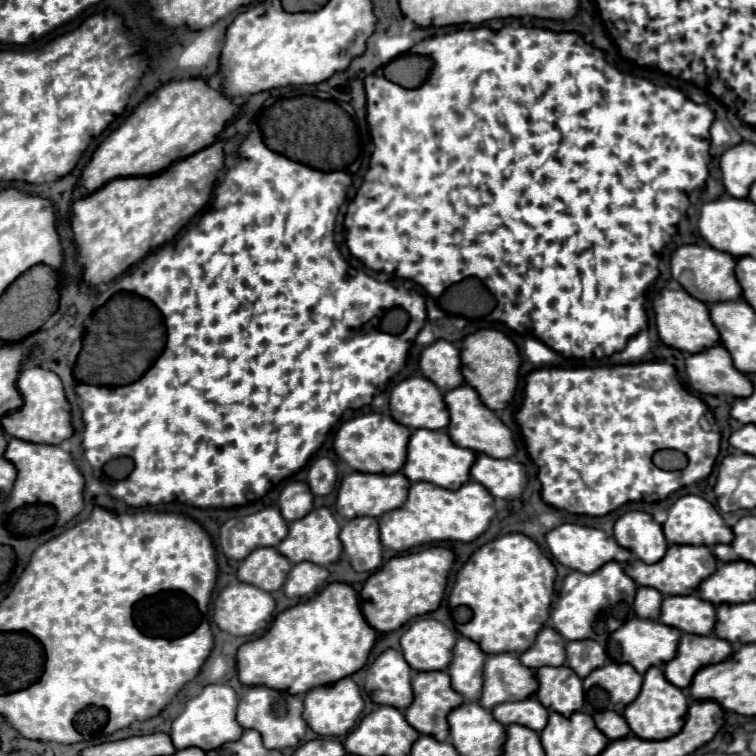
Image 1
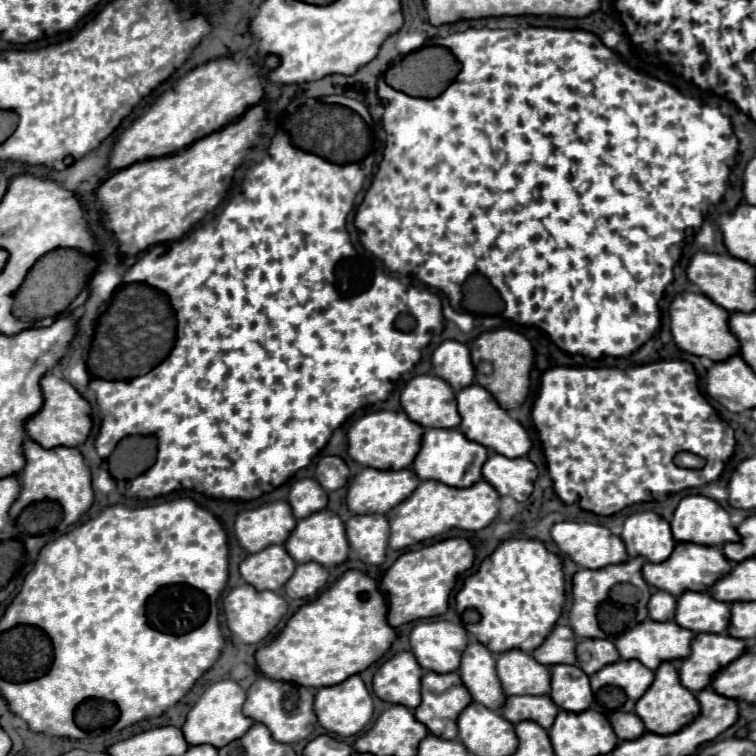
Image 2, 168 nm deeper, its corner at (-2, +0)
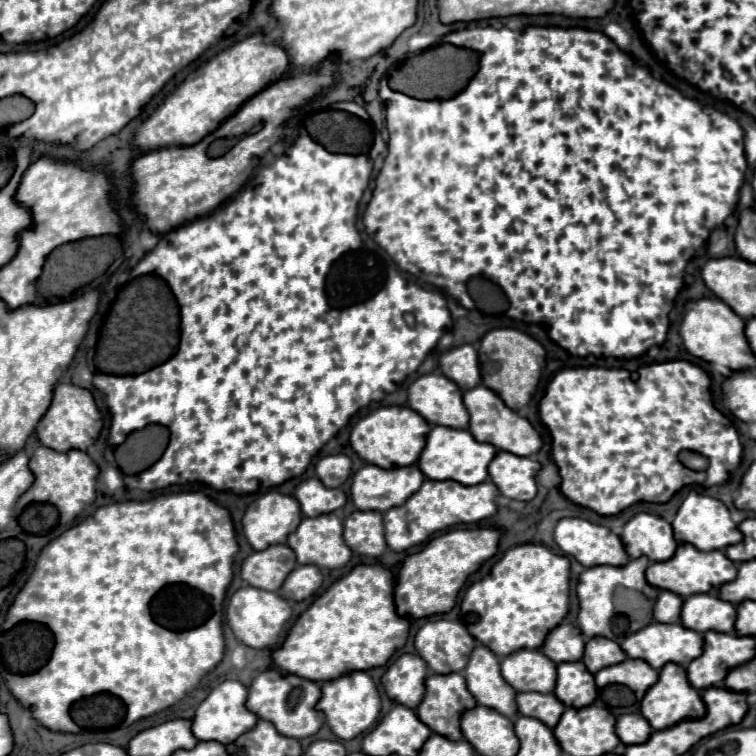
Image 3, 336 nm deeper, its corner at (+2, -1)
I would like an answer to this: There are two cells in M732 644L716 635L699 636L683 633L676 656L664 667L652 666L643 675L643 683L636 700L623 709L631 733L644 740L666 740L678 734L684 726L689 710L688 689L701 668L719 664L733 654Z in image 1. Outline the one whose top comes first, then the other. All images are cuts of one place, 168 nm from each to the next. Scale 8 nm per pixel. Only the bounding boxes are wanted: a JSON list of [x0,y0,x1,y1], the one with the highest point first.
[[663,633,733,691],[623,666,689,740]]

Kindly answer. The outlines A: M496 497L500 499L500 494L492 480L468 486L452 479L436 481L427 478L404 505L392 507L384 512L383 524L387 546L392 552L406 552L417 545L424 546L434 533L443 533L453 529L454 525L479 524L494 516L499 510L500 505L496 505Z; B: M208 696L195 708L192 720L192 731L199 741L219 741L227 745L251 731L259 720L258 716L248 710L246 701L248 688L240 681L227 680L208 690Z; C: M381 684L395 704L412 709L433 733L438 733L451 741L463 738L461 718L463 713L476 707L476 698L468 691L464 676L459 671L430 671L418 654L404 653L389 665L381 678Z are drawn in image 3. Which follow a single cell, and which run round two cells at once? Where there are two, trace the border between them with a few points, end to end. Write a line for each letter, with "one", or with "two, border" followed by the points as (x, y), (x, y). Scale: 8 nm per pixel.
A: one
B: one
C: two, border (430, 671), (425, 678), (425, 690), (415, 712)

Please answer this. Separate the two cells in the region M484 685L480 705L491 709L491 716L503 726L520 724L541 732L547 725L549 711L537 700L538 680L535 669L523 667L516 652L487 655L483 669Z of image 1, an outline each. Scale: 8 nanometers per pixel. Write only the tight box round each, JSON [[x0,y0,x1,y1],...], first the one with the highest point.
[[479,652,539,709],[491,696,549,732]]

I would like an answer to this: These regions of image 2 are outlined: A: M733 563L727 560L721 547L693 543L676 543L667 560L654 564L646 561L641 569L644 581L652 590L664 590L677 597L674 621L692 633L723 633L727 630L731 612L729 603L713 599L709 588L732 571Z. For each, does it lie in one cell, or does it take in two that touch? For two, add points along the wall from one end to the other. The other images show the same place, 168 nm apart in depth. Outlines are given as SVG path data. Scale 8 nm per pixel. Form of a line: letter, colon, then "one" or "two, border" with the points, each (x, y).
A: two, border (708, 591), (688, 590), (676, 596)

